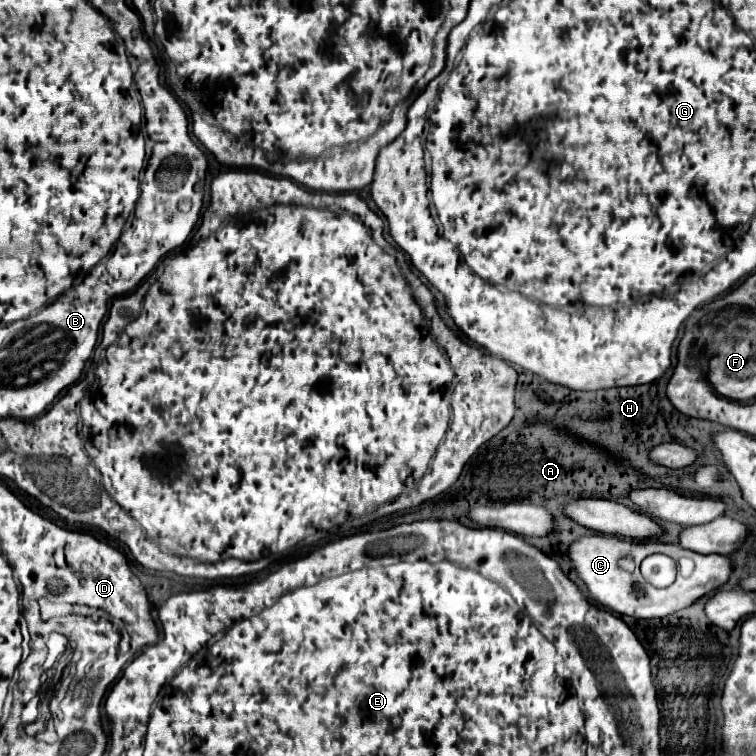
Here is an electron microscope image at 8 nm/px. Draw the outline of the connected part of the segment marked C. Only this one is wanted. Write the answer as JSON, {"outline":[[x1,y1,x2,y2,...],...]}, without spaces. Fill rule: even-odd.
{"outline":[[584,536,580,540,576,540,570,550,570,560,578,572,578,576,586,582,590,596,600,602,602,606,618,612,618,614,626,614,626,616,634,616,634,618,664,618,670,616,690,604,694,604,698,598,710,594,712,590,720,588,722,584,728,582,730,572,732,572,732,562,728,556,722,554,696,554,692,550,684,550,682,546,676,544,664,544,664,542,632,542,632,540,624,540,618,536],[648,554,666,554,672,560,680,560,682,556,692,558,696,562,696,568,692,572,692,576,684,578,678,576,674,580,674,584,670,584,668,588,654,588,650,586,642,574,640,574,640,562,648,556],[624,562,636,562,636,568,624,566]]}

